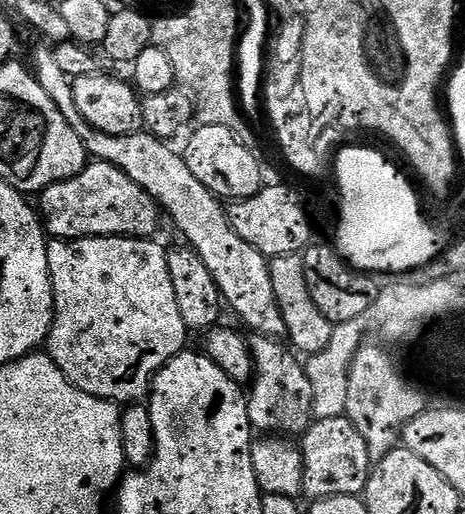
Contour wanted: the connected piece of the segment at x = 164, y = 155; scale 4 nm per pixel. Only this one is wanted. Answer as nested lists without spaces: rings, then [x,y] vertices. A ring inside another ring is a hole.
[[[44,46],[33,52],[33,64],[31,71],[37,77],[39,86],[47,90],[47,98],[55,102],[59,114],[67,118],[67,126],[79,134],[79,142],[83,142],[86,153],[96,163],[110,164],[121,168],[147,194],[152,200],[157,201],[160,211],[165,212],[173,219],[173,224],[185,235],[184,243],[195,249],[199,258],[207,265],[207,270],[215,278],[215,282],[221,291],[221,299],[226,305],[233,307],[233,312],[250,328],[250,333],[258,336],[271,336],[281,338],[285,336],[285,323],[283,314],[275,302],[275,286],[271,286],[271,270],[269,260],[251,242],[243,242],[239,234],[229,221],[229,213],[226,205],[191,174],[184,155],[172,147],[172,143],[161,140],[148,130],[132,132],[131,134],[103,134],[95,130],[79,114],[79,106],[75,106],[75,94],[73,93],[73,80],[67,74],[63,74],[59,62],[55,62],[53,48]]]

